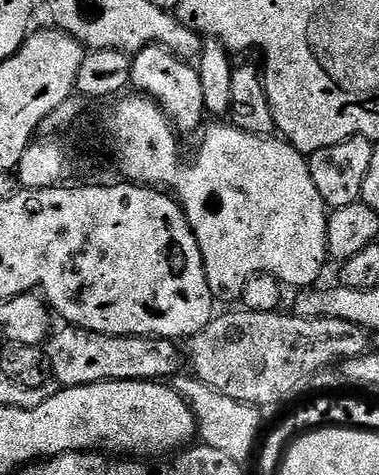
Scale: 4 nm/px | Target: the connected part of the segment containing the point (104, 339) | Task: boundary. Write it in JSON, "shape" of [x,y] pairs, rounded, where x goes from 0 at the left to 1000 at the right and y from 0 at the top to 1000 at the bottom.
{"shape":[[[174,684],[164,688],[153,701],[140,699],[119,720],[116,733],[124,743],[124,756],[135,764],[135,781],[140,796],[156,806],[166,817],[172,815],[203,815],[216,808],[248,808],[266,806],[269,800],[375,800],[398,798],[404,802],[422,802],[441,794],[462,792],[472,783],[472,768],[480,768],[480,747],[470,743],[472,731],[456,716],[427,714],[412,707],[391,705],[290,705],[290,703],[264,703],[256,697],[227,695],[222,688],[195,688],[187,684]]]}

